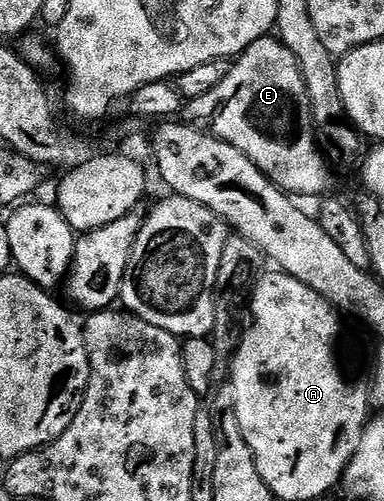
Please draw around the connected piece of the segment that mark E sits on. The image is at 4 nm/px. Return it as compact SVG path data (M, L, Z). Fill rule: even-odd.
M270 35L251 43L241 52L240 57L230 64L227 75L219 87L211 87L207 95L199 95L188 102L183 109L183 117L188 124L200 130L208 131L223 143L247 157L288 195L301 197L317 197L330 192L329 184L333 181L330 162L323 152L319 138L313 128L313 115L309 112L309 96L307 83L303 83L303 75L299 71L299 63L291 51L276 36Z

